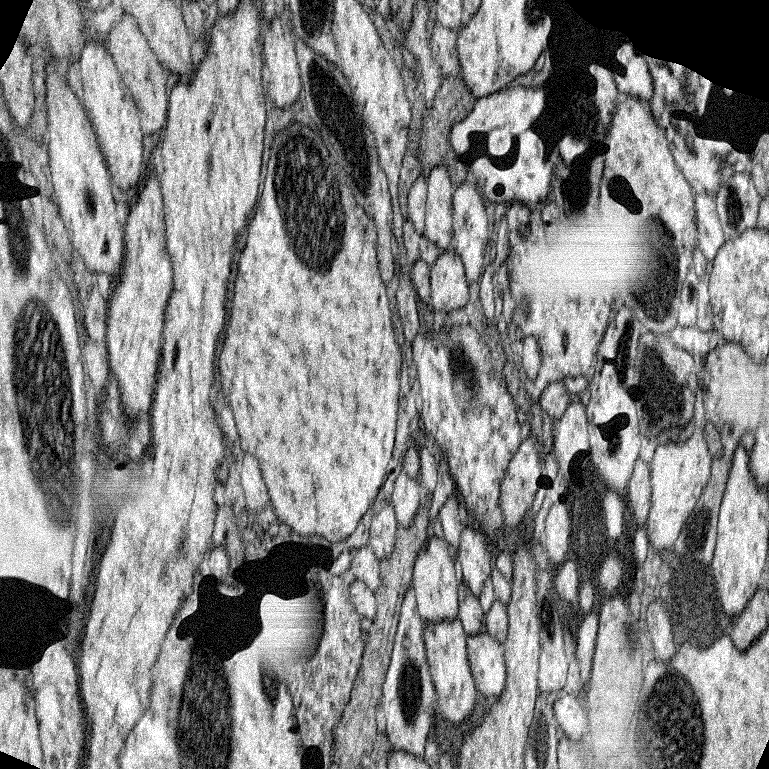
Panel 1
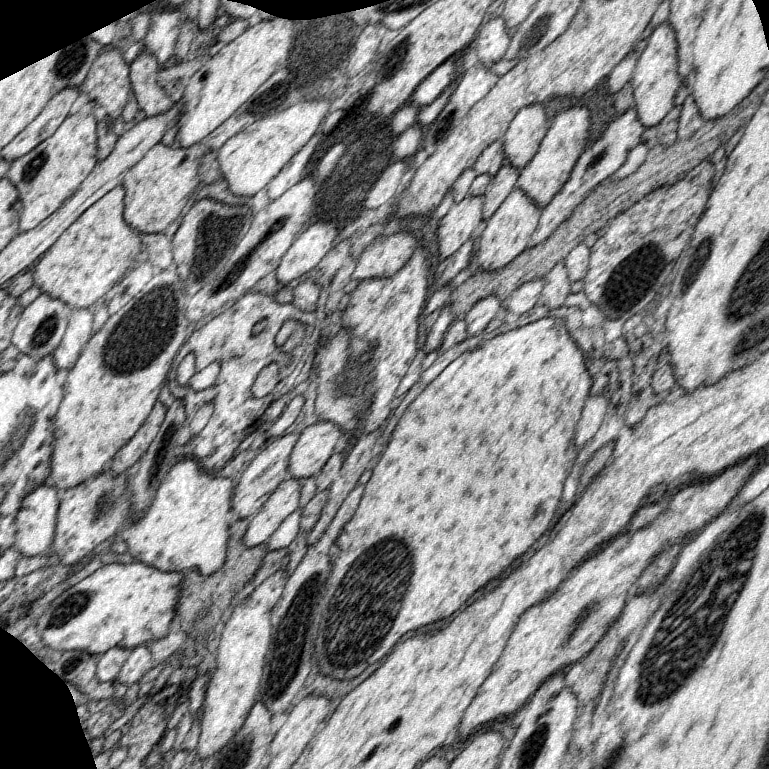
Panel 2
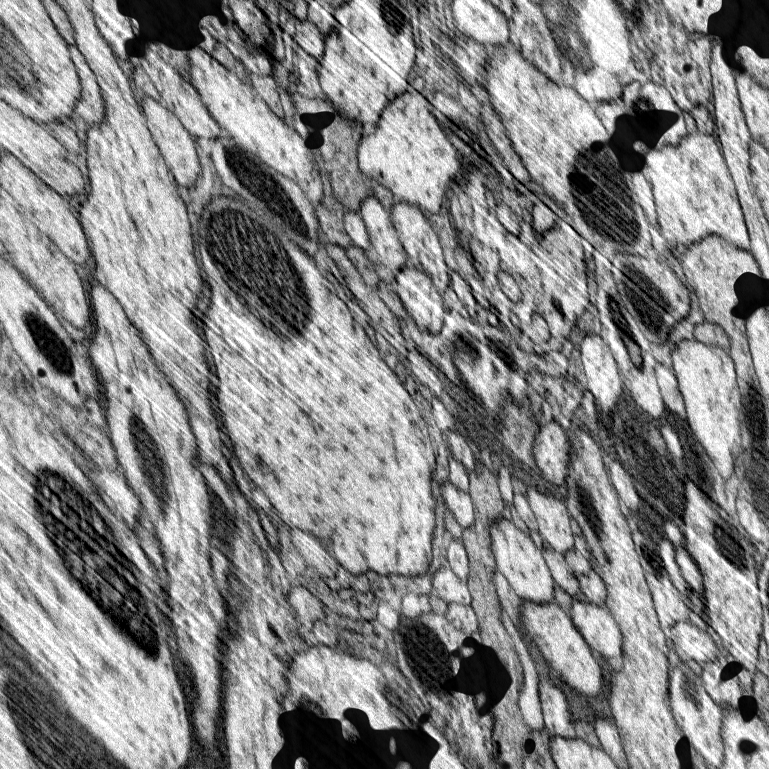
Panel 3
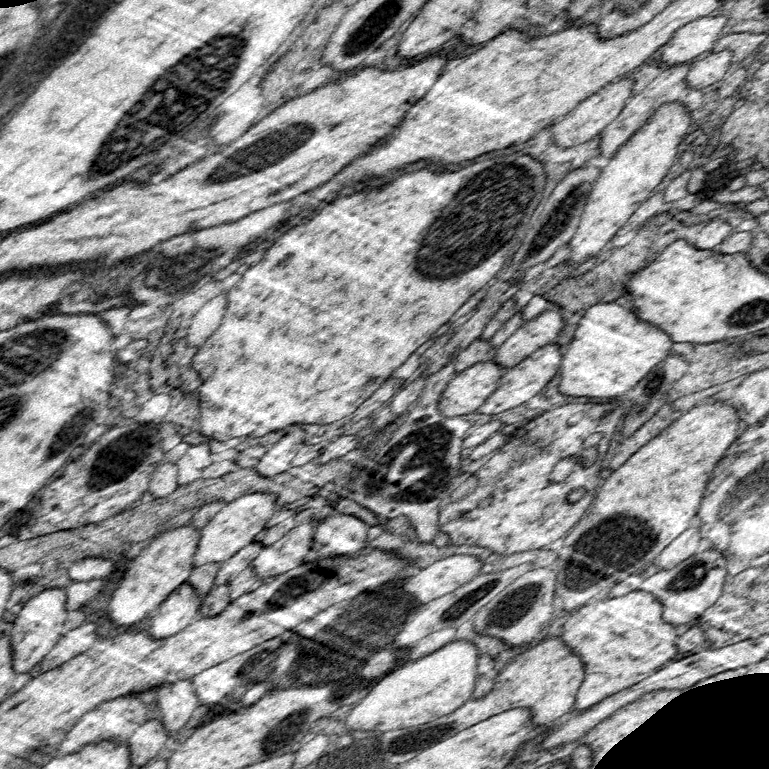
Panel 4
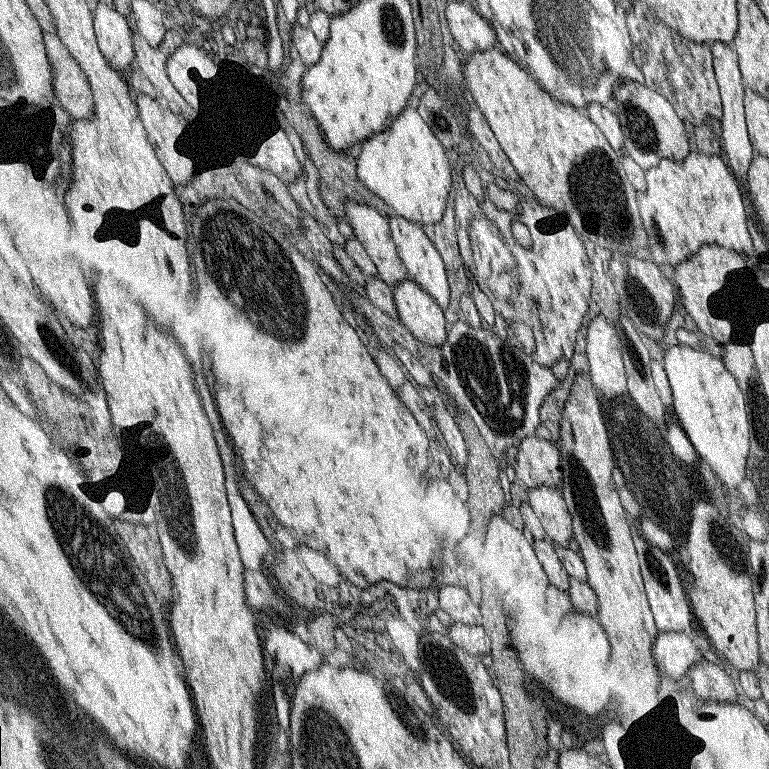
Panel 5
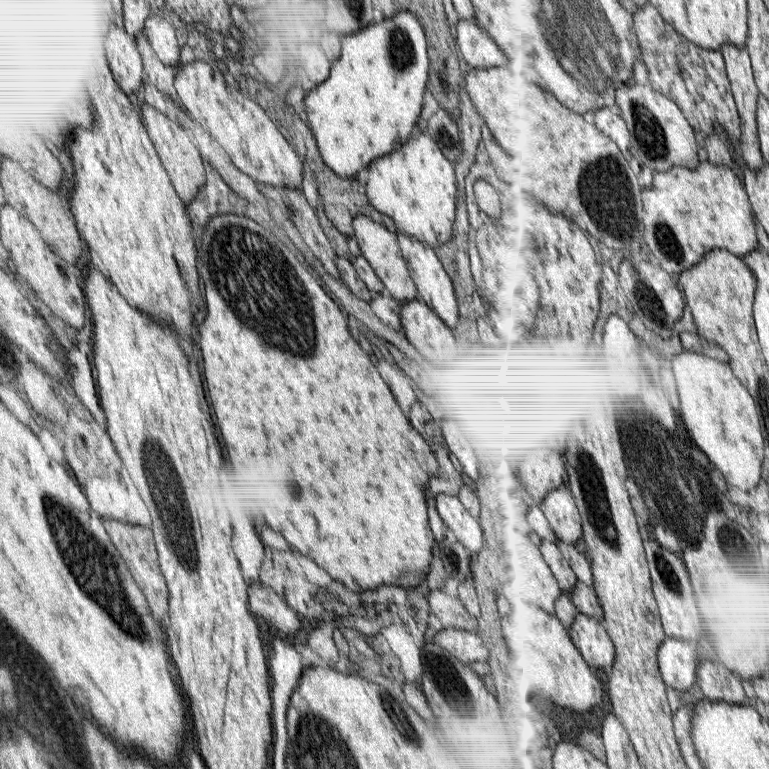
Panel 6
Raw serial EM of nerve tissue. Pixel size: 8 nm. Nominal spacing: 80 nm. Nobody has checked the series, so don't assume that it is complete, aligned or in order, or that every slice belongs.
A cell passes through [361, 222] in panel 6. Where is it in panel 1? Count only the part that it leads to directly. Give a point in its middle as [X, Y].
[440, 224]

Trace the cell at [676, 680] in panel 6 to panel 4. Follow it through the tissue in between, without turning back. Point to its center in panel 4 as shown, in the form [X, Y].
[175, 702]

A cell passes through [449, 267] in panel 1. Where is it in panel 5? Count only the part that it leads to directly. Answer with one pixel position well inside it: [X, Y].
[419, 312]

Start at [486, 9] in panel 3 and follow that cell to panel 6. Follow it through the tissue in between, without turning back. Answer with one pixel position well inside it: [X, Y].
[481, 51]

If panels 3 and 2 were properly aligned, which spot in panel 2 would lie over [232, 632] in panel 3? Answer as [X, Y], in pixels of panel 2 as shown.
[702, 456]

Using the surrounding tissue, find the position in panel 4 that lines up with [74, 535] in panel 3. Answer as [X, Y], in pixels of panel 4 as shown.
[189, 81]

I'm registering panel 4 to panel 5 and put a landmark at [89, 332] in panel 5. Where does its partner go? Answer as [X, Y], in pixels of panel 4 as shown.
[395, 54]

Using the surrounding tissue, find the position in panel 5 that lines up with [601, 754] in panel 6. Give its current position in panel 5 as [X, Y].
[608, 765]

